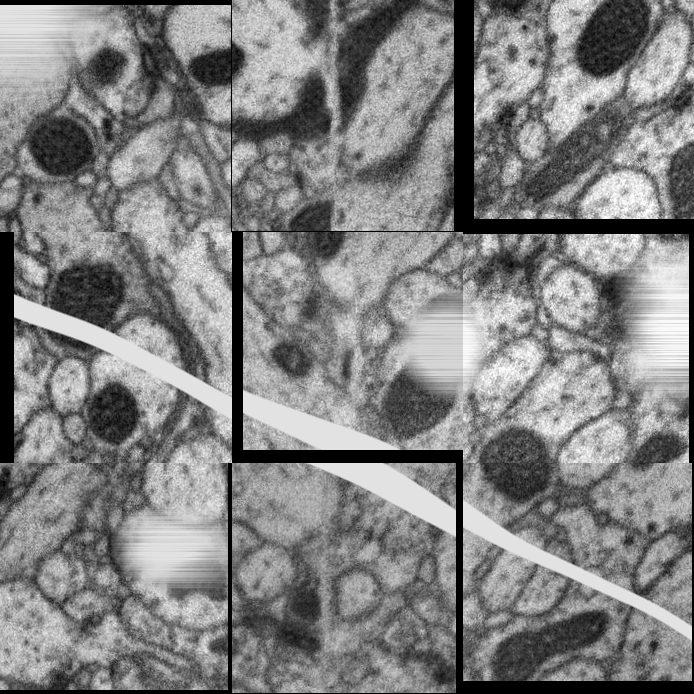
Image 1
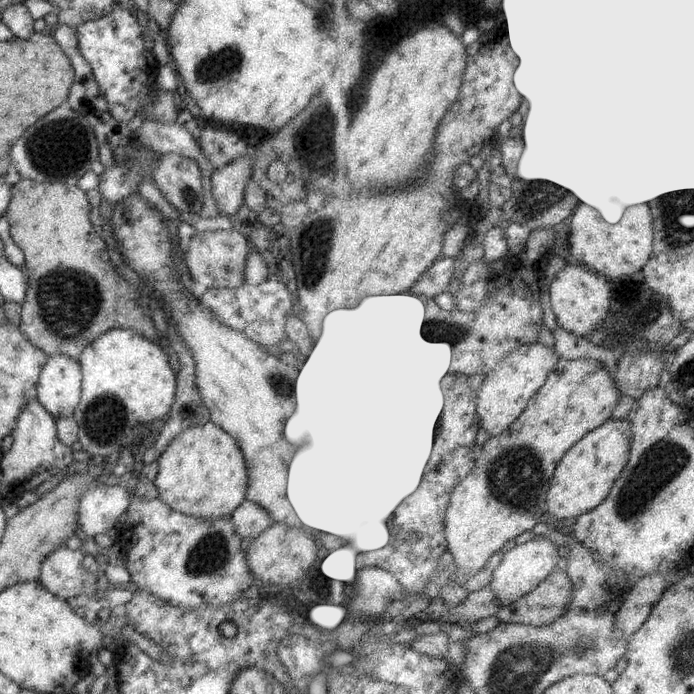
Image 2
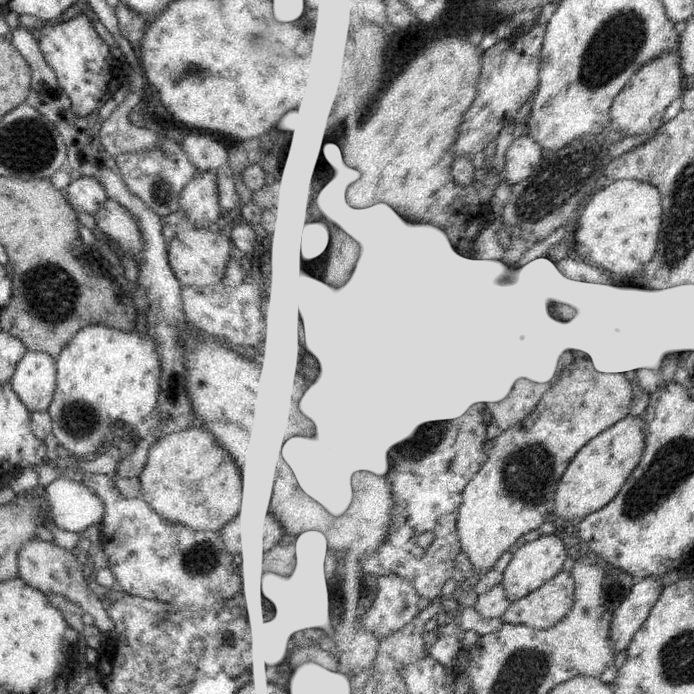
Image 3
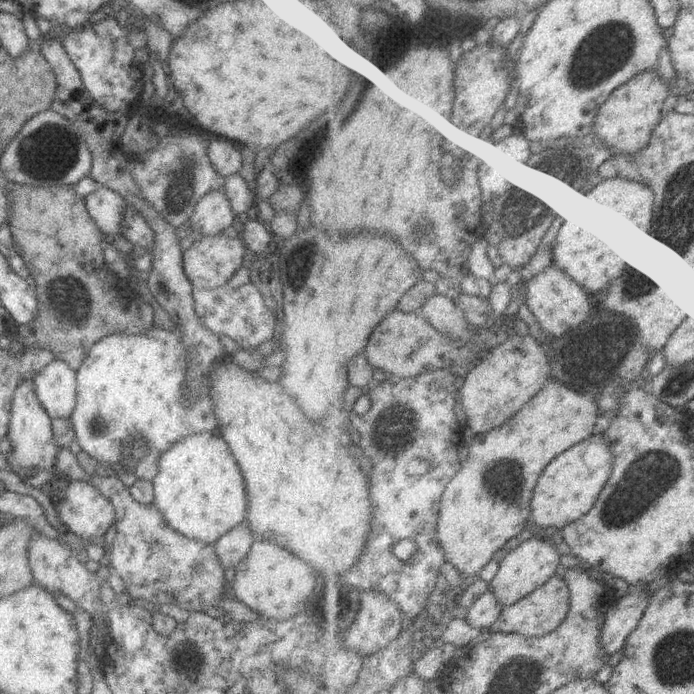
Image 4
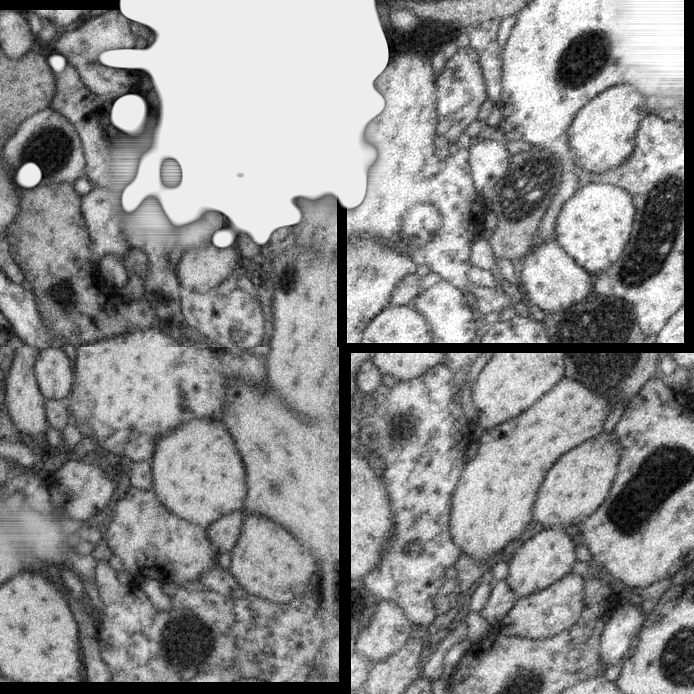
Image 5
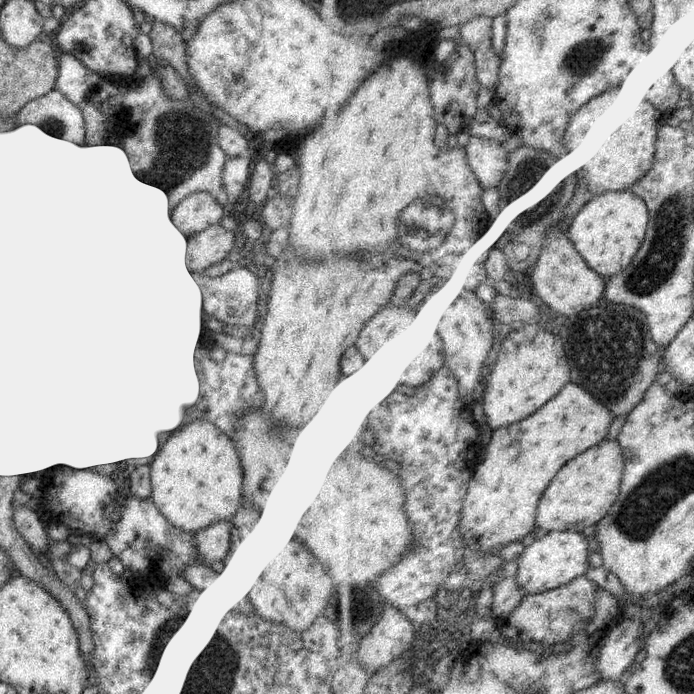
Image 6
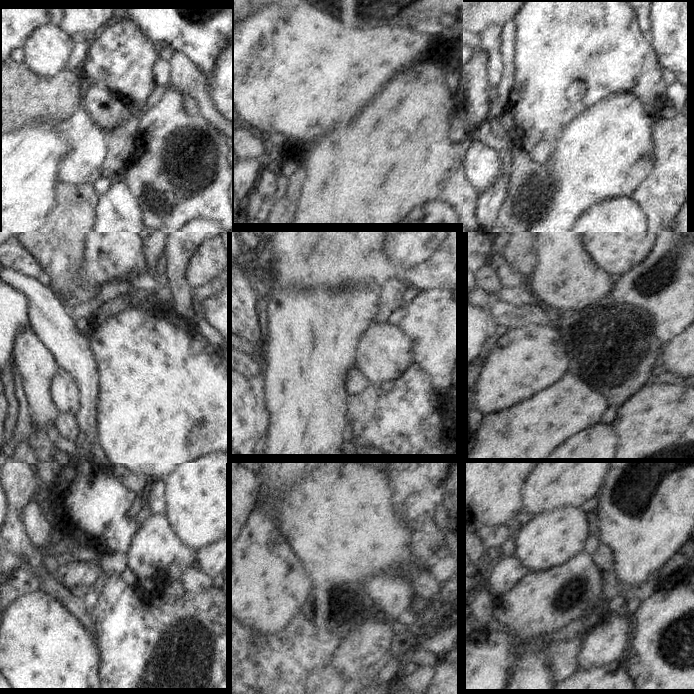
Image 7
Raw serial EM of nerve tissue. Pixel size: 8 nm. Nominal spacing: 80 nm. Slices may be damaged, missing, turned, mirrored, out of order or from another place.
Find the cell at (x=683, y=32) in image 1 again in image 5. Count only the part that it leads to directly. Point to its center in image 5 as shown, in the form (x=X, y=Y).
(x=605, y=137)

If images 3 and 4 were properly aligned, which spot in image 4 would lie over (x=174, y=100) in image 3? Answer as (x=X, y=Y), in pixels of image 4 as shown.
(x=196, y=107)

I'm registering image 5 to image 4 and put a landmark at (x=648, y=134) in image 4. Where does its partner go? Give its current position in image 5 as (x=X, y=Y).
(x=629, y=140)

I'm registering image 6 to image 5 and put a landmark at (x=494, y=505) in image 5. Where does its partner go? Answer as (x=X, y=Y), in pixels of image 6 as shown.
(x=502, y=508)

